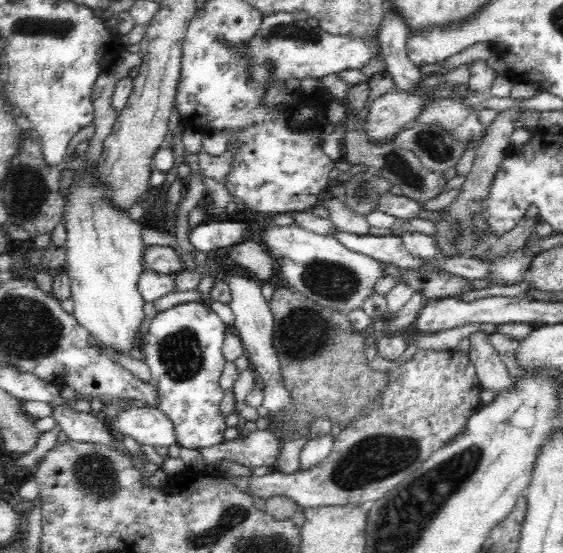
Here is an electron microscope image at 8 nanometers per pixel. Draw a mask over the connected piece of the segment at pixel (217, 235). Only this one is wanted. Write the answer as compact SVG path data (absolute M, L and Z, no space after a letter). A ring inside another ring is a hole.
M213 220L208 224L202 222L189 229L187 238L193 248L208 255L217 249L241 243L247 236L247 226L239 221Z

